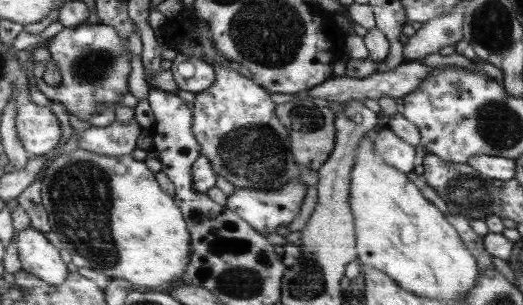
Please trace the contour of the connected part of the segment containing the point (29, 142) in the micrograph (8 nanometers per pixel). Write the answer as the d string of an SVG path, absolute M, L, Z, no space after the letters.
M24 102L18 115L18 132L32 157L48 156L64 137L62 123L48 107Z

